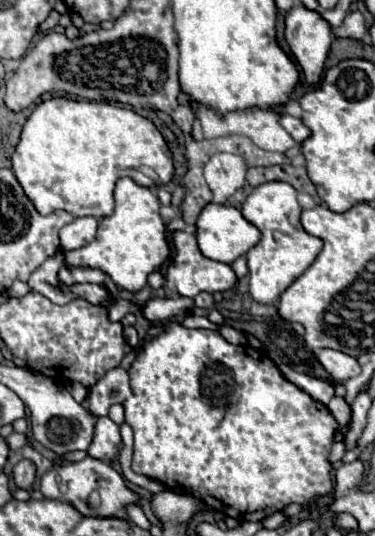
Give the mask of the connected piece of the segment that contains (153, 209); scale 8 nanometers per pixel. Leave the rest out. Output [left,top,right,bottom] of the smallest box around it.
[64,178,170,292]

